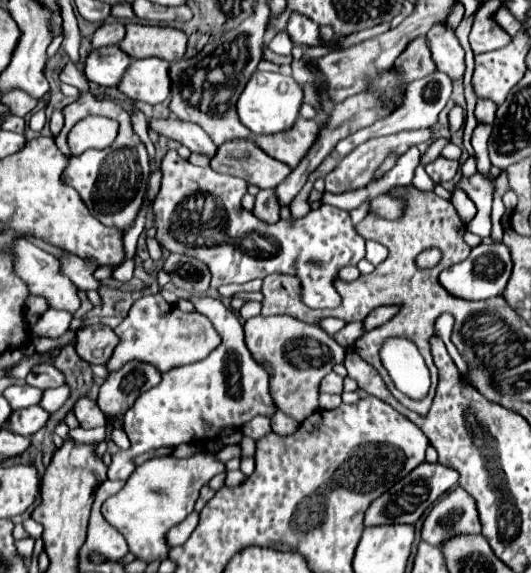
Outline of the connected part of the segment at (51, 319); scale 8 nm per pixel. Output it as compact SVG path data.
M49 309L39 317L37 325L33 327L33 333L43 335L43 337L61 337L69 329L71 319L73 319L73 315L69 311Z

